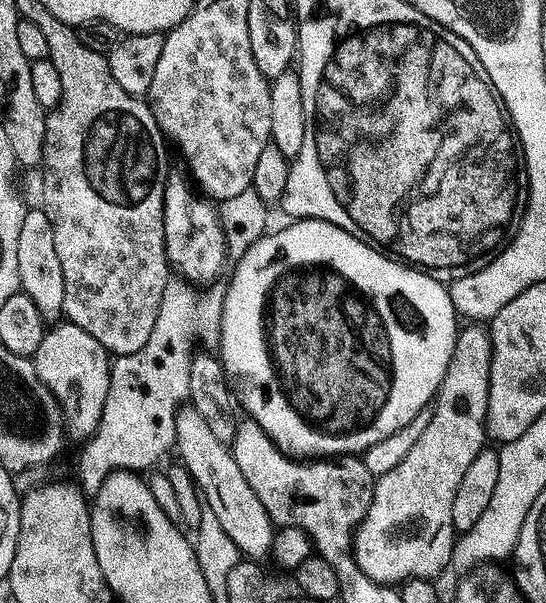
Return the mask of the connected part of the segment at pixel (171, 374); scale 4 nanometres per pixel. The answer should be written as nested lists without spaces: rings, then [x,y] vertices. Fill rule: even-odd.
[[[169,283],[158,323],[146,347],[134,355],[112,361],[110,395],[96,433],[87,442],[78,465],[77,482],[85,496],[94,497],[112,473],[147,473],[176,447],[176,417],[190,395],[190,367],[194,356],[192,340],[203,317],[219,318],[224,293],[212,293],[199,301],[197,290],[187,283]]]

